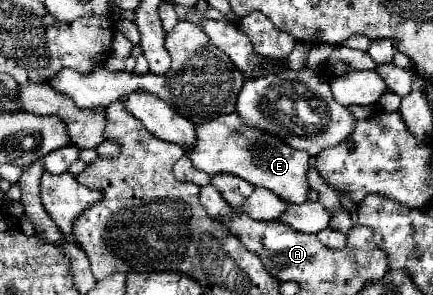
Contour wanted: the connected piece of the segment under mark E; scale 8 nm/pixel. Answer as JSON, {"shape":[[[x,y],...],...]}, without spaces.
{"shape":[[[238,113],[218,115],[210,121],[202,121],[196,125],[196,143],[186,149],[186,157],[192,161],[196,169],[202,169],[210,177],[216,173],[232,173],[254,187],[266,187],[274,191],[288,203],[304,203],[308,195],[308,159],[306,151],[292,149],[282,139],[274,137],[272,133],[246,125]]]}

